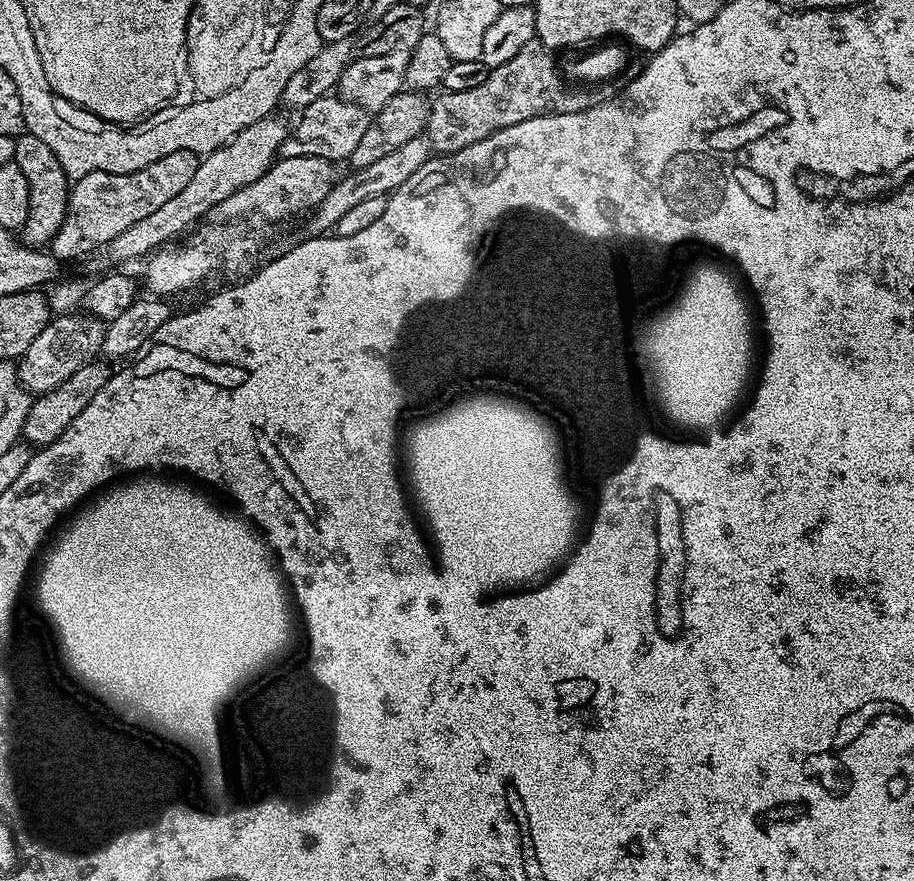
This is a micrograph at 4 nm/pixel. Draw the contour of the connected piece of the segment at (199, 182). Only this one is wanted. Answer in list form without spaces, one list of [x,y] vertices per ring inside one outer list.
[[[273,114],[254,122],[254,126],[246,126],[246,130],[233,136],[227,144],[207,153],[201,159],[198,170],[194,170],[194,178],[190,178],[189,184],[175,198],[170,198],[170,202],[158,206],[158,210],[154,210],[150,218],[134,222],[130,230],[122,230],[118,238],[103,245],[102,253],[104,252],[104,260],[108,266],[128,266],[124,264],[130,263],[138,256],[147,257],[153,250],[175,241],[172,239],[190,227],[195,220],[207,217],[214,210],[214,206],[218,206],[218,202],[226,202],[226,198],[242,190],[242,186],[258,182],[258,178],[262,178],[262,174],[266,174],[266,170],[270,170],[276,163],[280,148],[290,131],[289,125],[284,125],[278,117],[279,115]]]

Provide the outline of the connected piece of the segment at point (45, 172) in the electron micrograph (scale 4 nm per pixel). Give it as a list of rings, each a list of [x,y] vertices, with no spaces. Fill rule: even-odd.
[[[27,134],[15,137],[16,154],[14,163],[26,178],[26,186],[30,190],[30,206],[26,214],[26,222],[22,229],[23,243],[29,246],[48,246],[58,234],[62,222],[66,218],[70,178],[62,170],[58,158],[54,158],[54,150],[46,146],[38,138]]]

